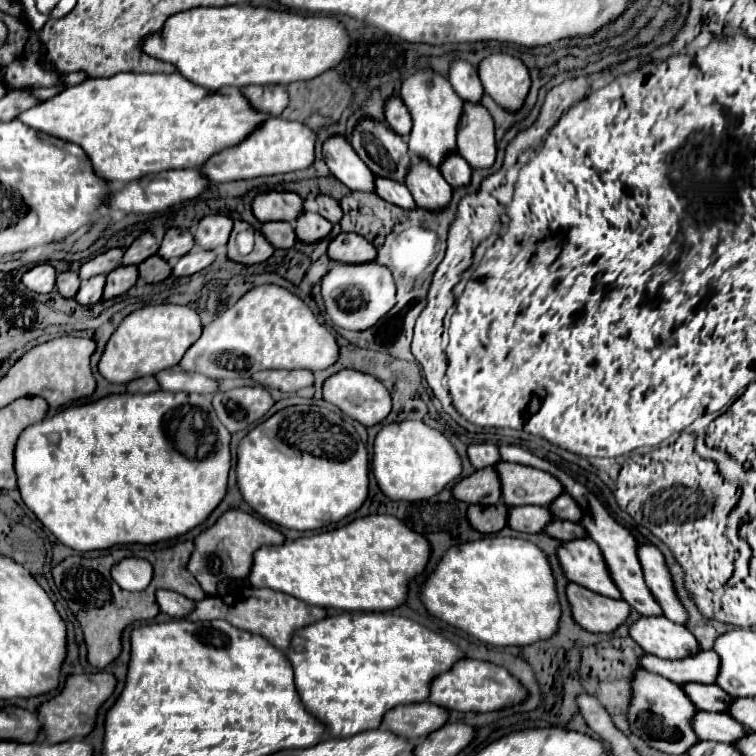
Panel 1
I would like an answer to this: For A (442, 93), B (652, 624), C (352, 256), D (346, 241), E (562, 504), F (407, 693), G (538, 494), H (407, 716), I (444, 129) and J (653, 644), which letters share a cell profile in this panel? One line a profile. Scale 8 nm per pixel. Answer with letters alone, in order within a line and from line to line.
A I
B J
C D
E
F
G
H

